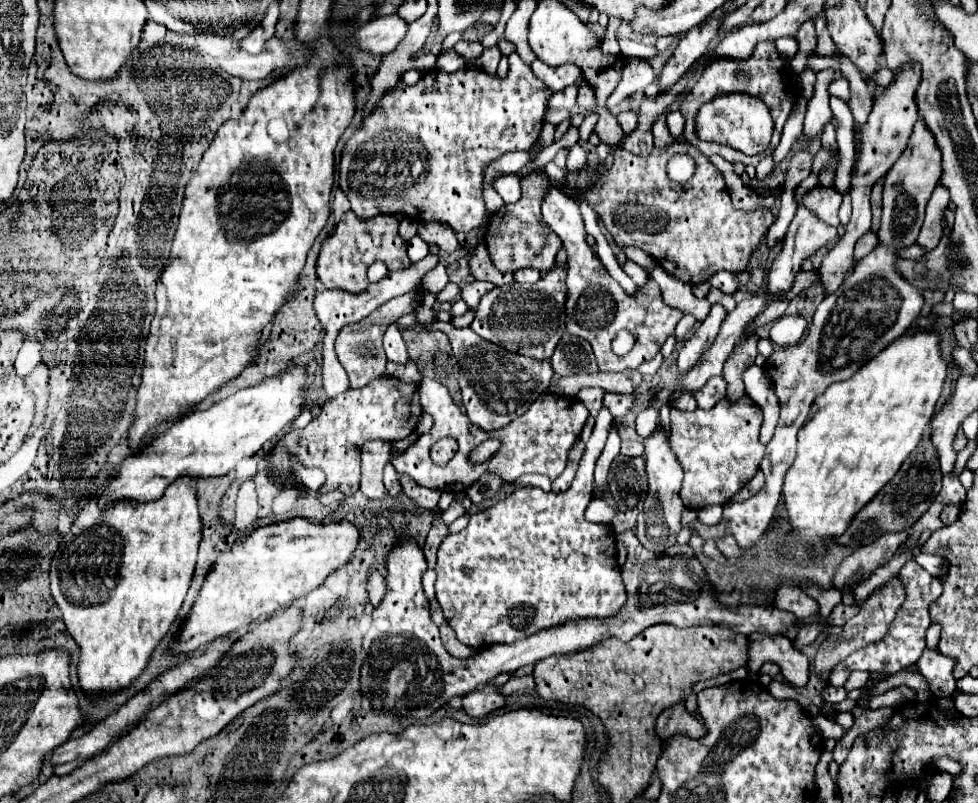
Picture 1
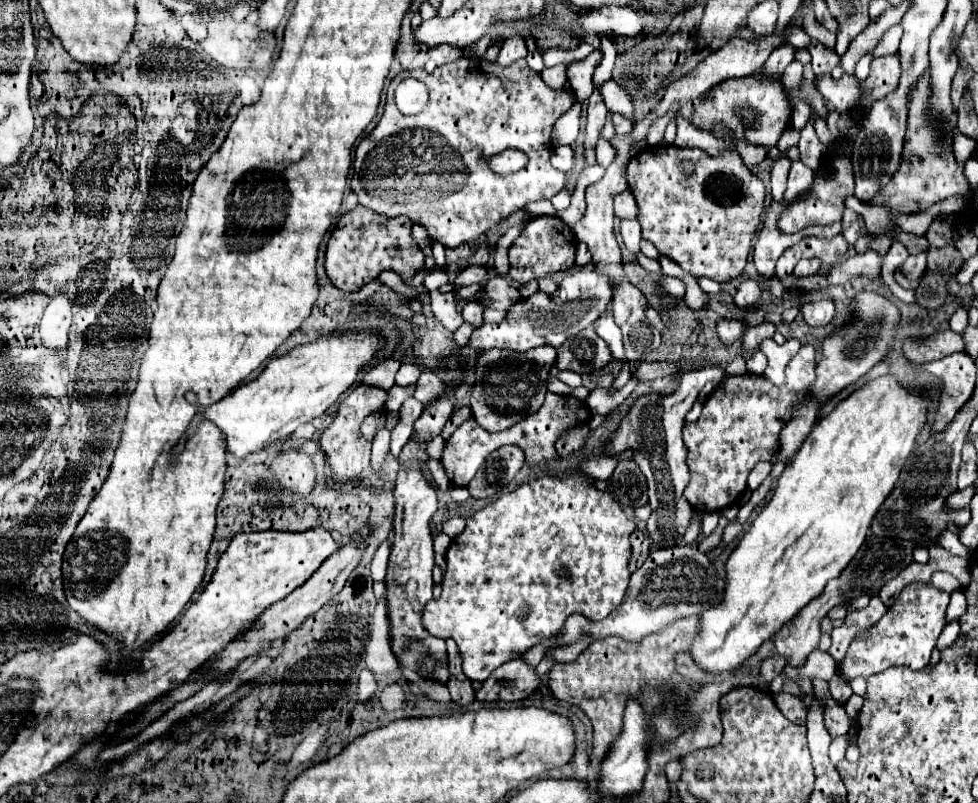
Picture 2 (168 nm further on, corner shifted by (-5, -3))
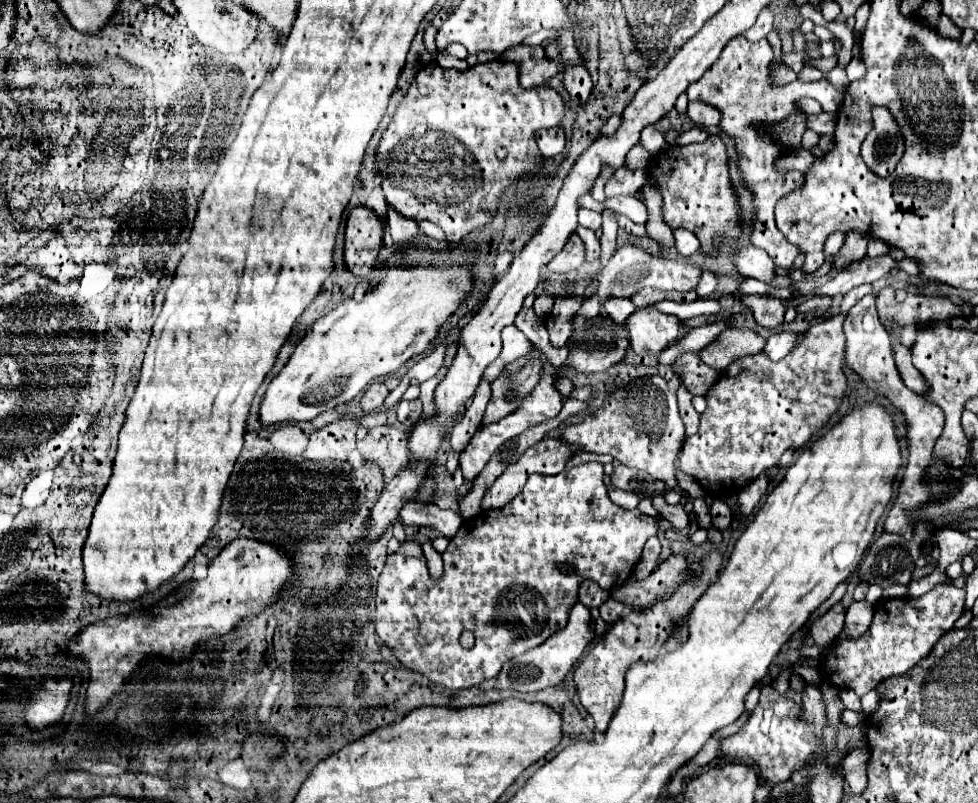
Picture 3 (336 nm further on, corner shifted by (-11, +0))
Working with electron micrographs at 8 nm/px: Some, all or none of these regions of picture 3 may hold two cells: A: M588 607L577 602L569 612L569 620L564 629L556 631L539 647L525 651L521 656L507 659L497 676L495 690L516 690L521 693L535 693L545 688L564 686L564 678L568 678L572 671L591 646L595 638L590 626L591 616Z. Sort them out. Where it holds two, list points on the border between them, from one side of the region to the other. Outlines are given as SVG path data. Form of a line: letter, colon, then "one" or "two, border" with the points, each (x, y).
A: one

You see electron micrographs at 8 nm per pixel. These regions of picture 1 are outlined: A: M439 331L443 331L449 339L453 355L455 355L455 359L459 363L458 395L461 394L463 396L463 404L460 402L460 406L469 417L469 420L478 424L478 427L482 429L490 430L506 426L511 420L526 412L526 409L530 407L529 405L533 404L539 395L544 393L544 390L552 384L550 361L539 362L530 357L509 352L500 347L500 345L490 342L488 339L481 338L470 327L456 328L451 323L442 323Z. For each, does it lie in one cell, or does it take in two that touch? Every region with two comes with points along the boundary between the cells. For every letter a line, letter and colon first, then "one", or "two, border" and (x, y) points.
A: one

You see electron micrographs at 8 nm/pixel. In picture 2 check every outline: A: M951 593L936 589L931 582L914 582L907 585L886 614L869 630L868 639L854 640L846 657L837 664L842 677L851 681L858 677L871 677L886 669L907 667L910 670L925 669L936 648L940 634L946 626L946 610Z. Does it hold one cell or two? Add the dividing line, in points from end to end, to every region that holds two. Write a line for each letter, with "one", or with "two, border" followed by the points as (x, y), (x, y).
A: one

